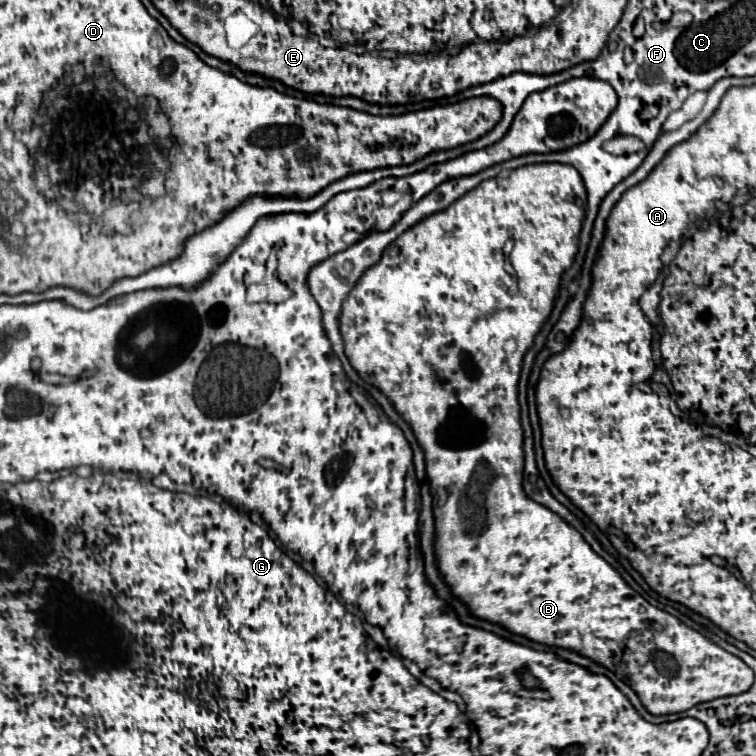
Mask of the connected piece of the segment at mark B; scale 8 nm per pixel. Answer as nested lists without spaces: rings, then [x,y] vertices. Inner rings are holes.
[[[529,164],[513,170],[507,176],[511,182],[509,186],[501,184],[501,178],[491,178],[481,182],[473,192],[467,192],[461,196],[461,200],[453,202],[445,212],[437,212],[421,224],[415,224],[409,228],[409,232],[401,234],[389,248],[385,248],[381,260],[361,276],[357,282],[357,288],[349,294],[349,300],[343,304],[341,312],[341,332],[345,332],[345,352],[349,352],[349,360],[353,368],[359,372],[359,376],[373,386],[377,386],[387,398],[393,402],[397,412],[411,424],[423,452],[425,452],[425,462],[427,462],[427,478],[431,482],[431,494],[433,494],[433,512],[435,512],[435,530],[437,530],[437,540],[435,540],[435,554],[437,554],[437,564],[439,572],[451,586],[453,594],[461,598],[469,610],[483,620],[501,624],[503,628],[521,634],[533,642],[541,642],[547,646],[559,646],[559,648],[569,648],[575,650],[601,666],[609,668],[615,672],[621,680],[629,680],[629,686],[639,694],[643,706],[651,714],[675,714],[675,712],[685,712],[691,706],[697,706],[699,702],[709,702],[719,696],[733,696],[747,692],[753,684],[753,670],[737,656],[729,654],[715,642],[711,642],[707,636],[701,632],[689,628],[683,624],[679,618],[667,614],[665,610],[659,610],[645,602],[633,588],[627,586],[627,582],[617,574],[615,568],[611,568],[599,554],[593,552],[593,548],[583,540],[583,536],[567,524],[561,516],[551,512],[549,508],[533,502],[531,498],[525,496],[523,492],[523,428],[520,421],[520,405],[518,402],[518,384],[521,366],[523,366],[523,356],[525,352],[533,346],[533,340],[545,320],[551,316],[553,304],[559,296],[559,284],[561,276],[565,270],[571,268],[575,254],[579,250],[579,232],[583,226],[583,218],[587,212],[587,192],[583,186],[583,180],[579,172],[569,166],[569,164]],[[507,196],[513,196],[517,202],[513,202],[513,218],[515,226],[507,220]],[[507,238],[515,240],[515,248],[511,252],[511,264],[517,272],[517,276],[509,276],[503,270],[505,256],[503,256],[503,242]],[[515,340],[515,350],[507,350],[507,342]]]

